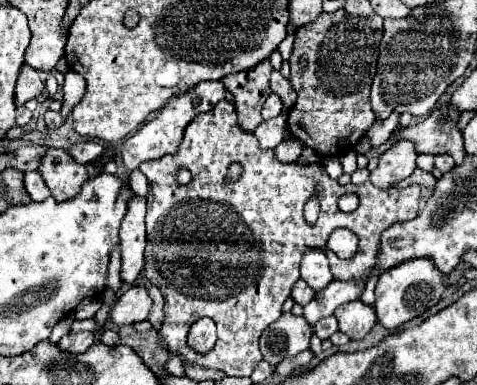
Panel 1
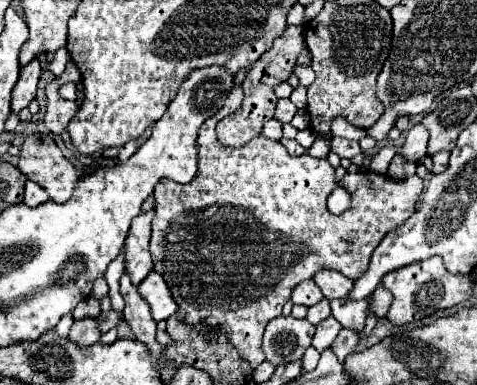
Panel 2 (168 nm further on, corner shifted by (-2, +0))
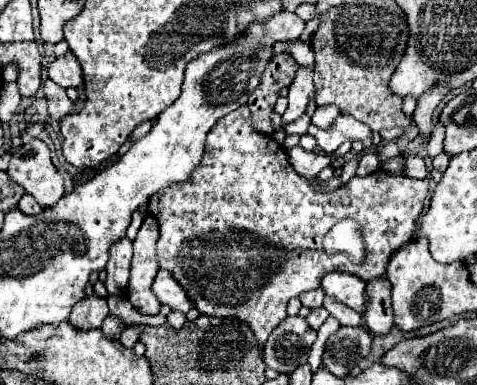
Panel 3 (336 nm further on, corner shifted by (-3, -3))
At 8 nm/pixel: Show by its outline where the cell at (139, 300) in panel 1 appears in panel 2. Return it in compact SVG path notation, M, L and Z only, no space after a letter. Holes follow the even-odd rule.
M151 271L147 275L147 279L139 285L139 293L151 305L151 315L155 321L169 319L177 311L177 303L173 299L165 279L157 271Z

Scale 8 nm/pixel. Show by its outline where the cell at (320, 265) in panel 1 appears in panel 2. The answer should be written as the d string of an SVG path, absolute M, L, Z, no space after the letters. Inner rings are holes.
M319 271L313 279L327 299L345 299L353 289L353 281L337 271Z

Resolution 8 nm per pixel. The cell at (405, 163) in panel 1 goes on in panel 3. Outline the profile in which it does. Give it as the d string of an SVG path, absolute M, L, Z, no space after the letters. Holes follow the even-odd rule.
M436 86L436 88L432 88L432 90L428 90L428 92L422 94L422 98L420 98L420 102L418 102L416 110L414 110L412 120L414 120L414 124L416 124L418 130L420 130L420 138L422 138L422 144L424 144L424 146L428 144L428 140L430 140L430 136L432 136L432 132L434 132L432 114L434 114L436 106L440 104L440 100L442 100L446 94L448 94L448 88Z

